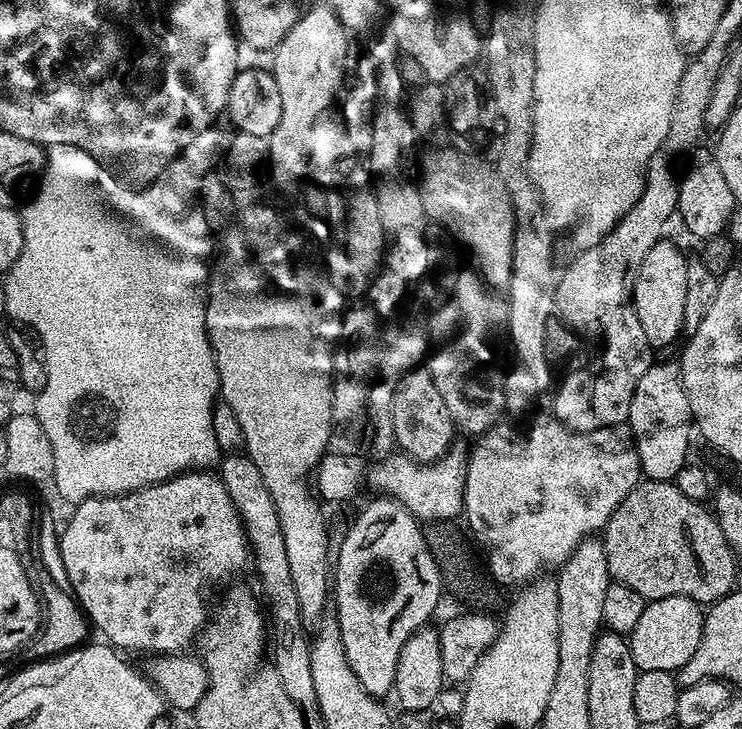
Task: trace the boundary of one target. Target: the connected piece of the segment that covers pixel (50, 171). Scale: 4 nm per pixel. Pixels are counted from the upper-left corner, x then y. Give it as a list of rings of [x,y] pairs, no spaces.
[[[211,127],[198,134],[198,138],[194,138],[194,142],[190,142],[190,146],[186,146],[186,150],[182,150],[182,154],[174,158],[174,162],[170,162],[166,170],[162,170],[162,174],[149,188],[139,190],[125,188],[116,182],[104,184],[104,168],[97,160],[90,158],[86,150],[78,150],[78,146],[47,146],[44,171],[40,173],[35,185],[36,193],[34,188],[31,195],[23,201],[24,208],[19,209],[22,254],[18,254],[14,266],[3,277],[4,308],[17,320],[17,325],[33,327],[41,338],[39,347],[42,349],[46,370],[46,386],[35,393],[34,414],[38,422],[42,422],[46,438],[50,438],[50,446],[54,450],[52,480],[56,484],[57,494],[64,500],[79,502],[89,500],[92,496],[125,496],[127,492],[157,484],[172,476],[180,476],[184,472],[211,469],[221,459],[218,442],[214,442],[212,421],[212,407],[218,402],[220,379],[216,359],[208,341],[204,313],[210,261],[214,256],[214,232],[206,226],[206,218],[200,209],[202,178],[217,167],[222,156],[222,142],[220,144],[220,136],[216,131],[215,127]]]

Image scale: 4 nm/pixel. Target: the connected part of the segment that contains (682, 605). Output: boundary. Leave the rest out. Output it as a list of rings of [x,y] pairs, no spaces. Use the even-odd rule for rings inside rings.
[[[685,596],[647,601],[642,610],[642,618],[638,626],[634,626],[630,637],[632,657],[637,669],[640,672],[666,670],[673,674],[679,673],[680,668],[690,662],[694,650],[698,650],[698,642],[702,642],[704,614],[705,609],[701,605]]]

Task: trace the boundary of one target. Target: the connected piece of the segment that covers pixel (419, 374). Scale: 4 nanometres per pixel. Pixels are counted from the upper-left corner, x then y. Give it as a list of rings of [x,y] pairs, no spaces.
[[[427,367],[415,368],[402,382],[398,382],[398,390],[394,390],[394,438],[397,449],[403,455],[416,460],[420,464],[433,464],[448,453],[454,443],[454,425],[450,410],[446,410],[446,402],[438,386],[434,386],[434,377],[428,373]]]

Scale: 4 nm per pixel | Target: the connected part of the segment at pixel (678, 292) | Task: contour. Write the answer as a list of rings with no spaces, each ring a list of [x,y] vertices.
[[[665,238],[650,246],[650,254],[642,262],[638,270],[638,278],[634,282],[632,305],[638,314],[638,322],[642,322],[642,330],[652,343],[653,349],[660,350],[667,344],[675,342],[684,332],[682,314],[686,307],[686,274],[689,257],[675,244],[671,238]]]

